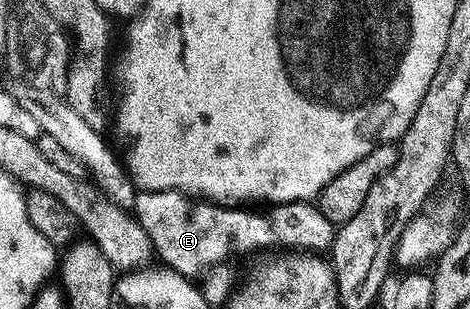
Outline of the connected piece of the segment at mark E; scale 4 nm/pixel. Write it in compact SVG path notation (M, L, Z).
M158 189L156 191L145 191L140 190L135 193L134 201L134 215L136 220L146 230L148 237L152 242L152 246L157 257L160 256L165 260L163 262L169 269L173 272L182 276L187 276L189 278L200 278L210 271L214 266L223 264L225 262L231 261L233 258L231 256L244 256L247 252L260 252L263 248L292 248L288 250L299 250L304 254L320 254L320 252L325 248L325 250L331 249L333 237L334 237L334 225L323 216L319 210L319 207L312 202L297 202L294 204L272 204L268 206L265 212L248 212L247 207L244 206L225 206L223 204L214 204L210 200L203 198L197 198L195 196L189 196L186 192L171 192L170 190Z

